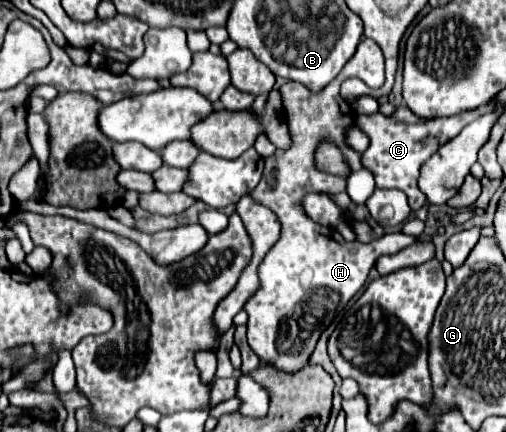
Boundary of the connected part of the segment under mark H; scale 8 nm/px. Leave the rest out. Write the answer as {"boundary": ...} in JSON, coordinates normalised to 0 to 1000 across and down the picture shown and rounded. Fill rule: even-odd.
{"boundary":[[[715,93],[704,111],[700,134],[676,157],[676,167],[632,213],[613,213],[609,204],[601,204],[589,190],[565,190],[553,199],[553,218],[557,218],[557,259],[561,259],[561,278],[569,287],[573,301],[573,343],[569,347],[545,347],[538,361],[522,366],[522,403],[514,426],[494,444],[494,458],[506,463],[510,472],[534,481],[549,509],[553,509],[553,551],[549,560],[530,579],[530,588],[522,593],[518,611],[510,616],[510,648],[514,662],[510,671],[486,694],[482,718],[490,727],[490,796],[494,806],[514,824],[518,838],[538,838],[545,852],[565,856],[565,861],[585,861],[593,856],[609,829],[613,829],[613,801],[625,801],[625,787],[632,782],[632,769],[660,741],[660,731],[680,718],[680,708],[688,704],[688,694],[719,662],[731,620],[739,616],[739,606],[747,602],[747,593],[755,588],[779,588],[810,565],[822,560],[818,546],[802,546],[794,537],[763,537],[755,551],[743,551],[735,560],[688,560],[680,556],[668,532],[660,528],[644,528],[632,519],[621,519],[605,491],[597,486],[597,463],[605,449],[615,444],[666,449],[680,444],[680,417],[668,407],[644,407],[636,398],[628,398],[621,389],[621,370],[617,356],[625,347],[625,333],[636,319],[648,319],[656,329],[664,329],[672,338],[688,382],[696,396],[715,394],[715,356],[700,347],[692,347],[684,333],[684,306],[696,296],[700,287],[700,269],[692,245],[684,245],[684,231],[676,231],[672,213],[672,194],[684,181],[711,181],[719,185],[725,199],[743,206],[759,194],[759,130],[755,116],[747,111],[747,102],[739,102],[739,93]],[[628,667],[636,667],[636,704],[609,704],[609,685],[617,685]]]}

